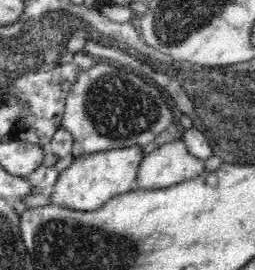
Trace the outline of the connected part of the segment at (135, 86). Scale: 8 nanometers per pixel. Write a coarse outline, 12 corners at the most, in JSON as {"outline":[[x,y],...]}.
{"outline":[[96,63],[65,101],[74,157],[153,146],[172,124],[156,84]]}

